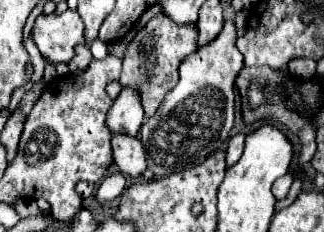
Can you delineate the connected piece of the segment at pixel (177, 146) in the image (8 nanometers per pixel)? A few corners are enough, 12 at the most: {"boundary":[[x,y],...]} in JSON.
{"boundary":[[235,24],[181,62],[141,126],[157,176],[225,146],[243,68]]}

